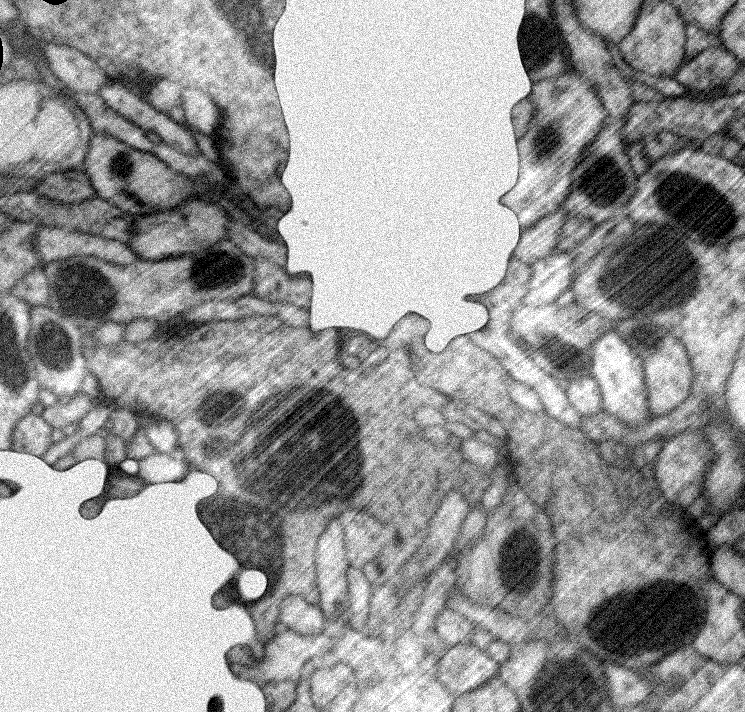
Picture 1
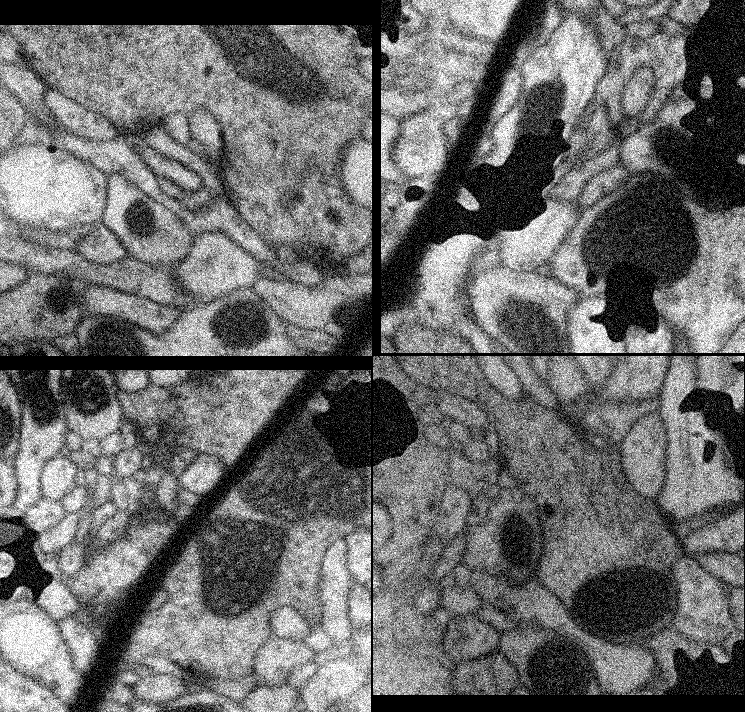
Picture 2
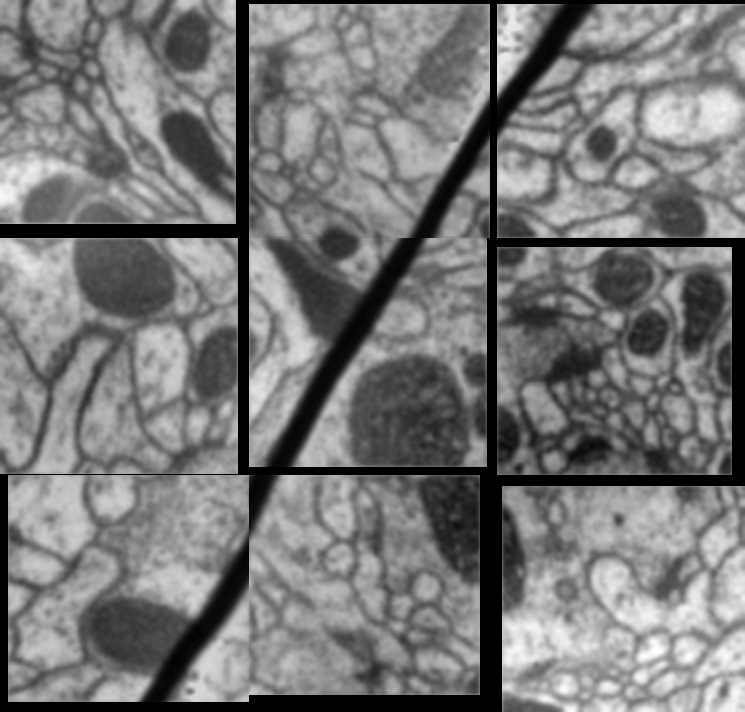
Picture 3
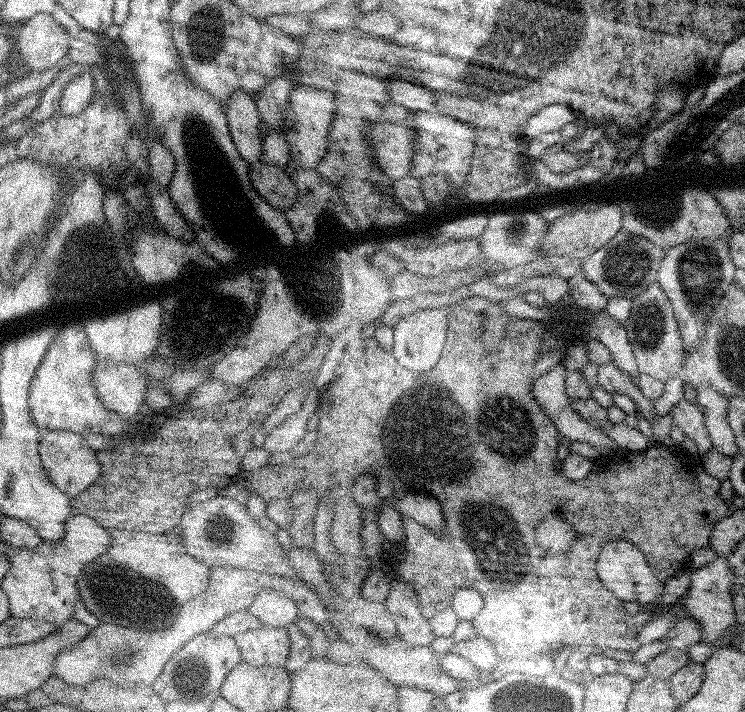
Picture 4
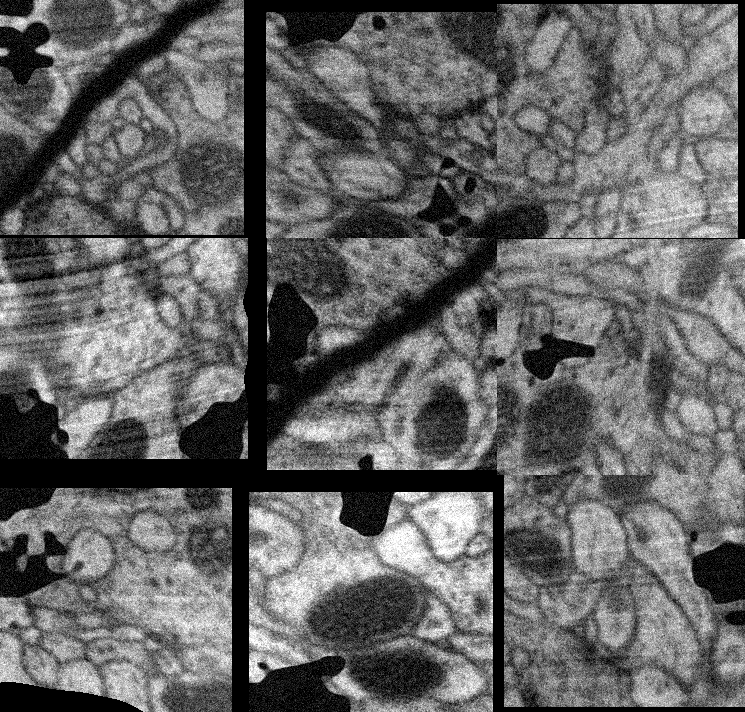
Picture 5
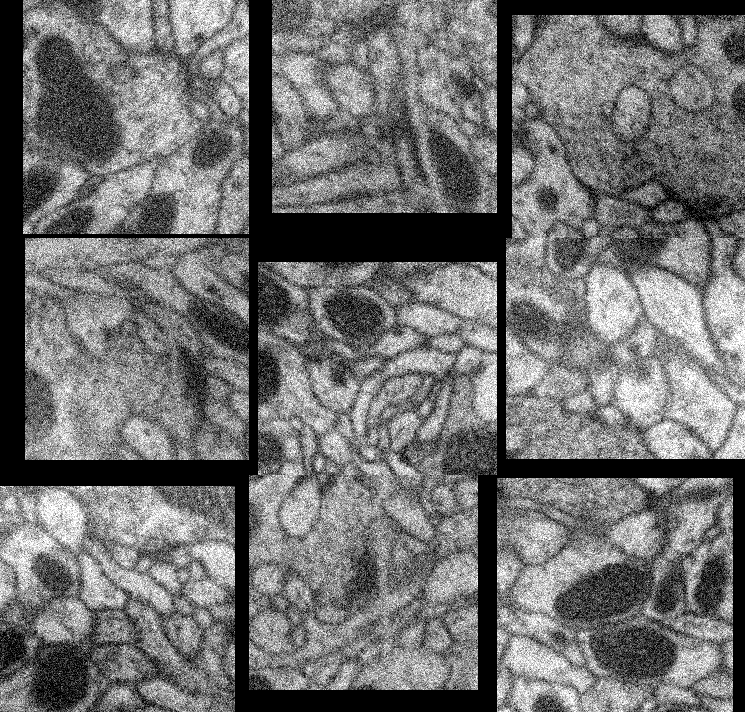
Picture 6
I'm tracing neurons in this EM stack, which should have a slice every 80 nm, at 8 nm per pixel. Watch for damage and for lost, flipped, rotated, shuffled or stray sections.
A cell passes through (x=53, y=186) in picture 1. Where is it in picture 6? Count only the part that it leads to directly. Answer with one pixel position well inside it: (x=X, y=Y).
(x=121, y=664)

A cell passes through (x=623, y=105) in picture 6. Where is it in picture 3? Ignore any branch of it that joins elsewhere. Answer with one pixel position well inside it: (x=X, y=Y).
(x=613, y=582)

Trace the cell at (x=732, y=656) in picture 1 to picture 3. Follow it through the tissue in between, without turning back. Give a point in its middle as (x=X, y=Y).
(x=48, y=633)

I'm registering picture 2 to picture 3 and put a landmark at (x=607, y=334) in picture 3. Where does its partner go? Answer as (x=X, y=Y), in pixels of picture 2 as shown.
(x=132, y=396)

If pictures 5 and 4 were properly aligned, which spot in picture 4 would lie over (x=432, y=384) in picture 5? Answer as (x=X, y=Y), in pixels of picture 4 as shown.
(x=345, y=193)

